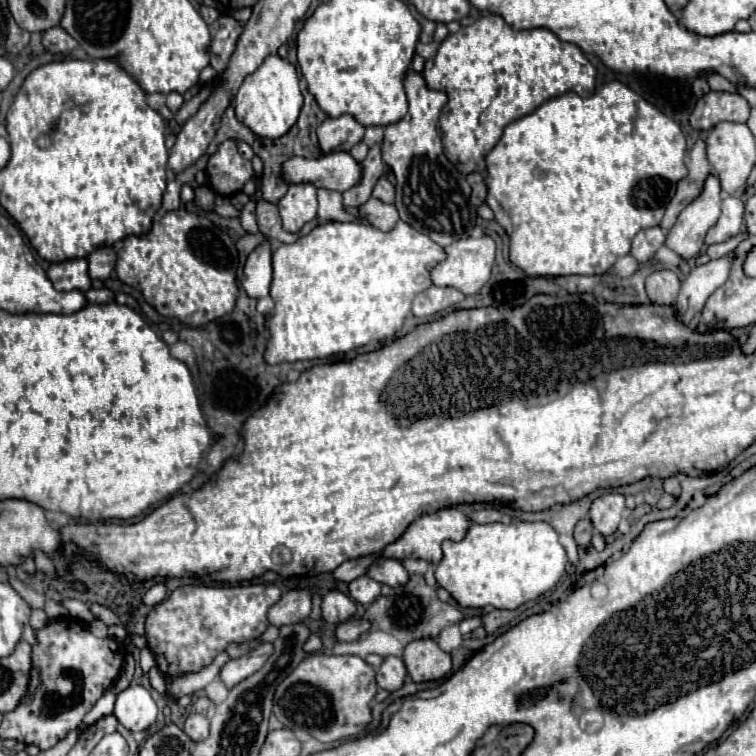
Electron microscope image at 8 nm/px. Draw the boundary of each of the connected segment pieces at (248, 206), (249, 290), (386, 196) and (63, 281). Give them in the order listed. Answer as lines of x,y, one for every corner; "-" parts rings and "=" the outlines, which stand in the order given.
250,196
250,200
244,204
244,208
240,210
240,222
242,222
242,228
246,232
258,232
258,226
256,226
256,198
=
270,244
258,246
246,260
244,274
242,274
242,288
250,298
264,298
268,296
270,282
272,282
272,264
270,264
272,252
=
380,178
372,190
372,198
378,198
386,204
394,204
394,186
386,178
=
72,258
54,262
48,268
48,278
56,290
80,290
86,292
90,288
88,264
84,258

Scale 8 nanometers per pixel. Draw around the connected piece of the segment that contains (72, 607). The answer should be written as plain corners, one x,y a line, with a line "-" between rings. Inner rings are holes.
66,599
62,602
62,605
70,612
70,615
83,622
83,623
90,623
96,620
93,617
88,604
81,602
76,599

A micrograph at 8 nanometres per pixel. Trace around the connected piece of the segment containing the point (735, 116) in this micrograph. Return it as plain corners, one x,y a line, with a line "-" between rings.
708,92
702,96
690,116
690,124
702,132
708,132
722,120
746,122
750,116
750,104
744,96
732,92

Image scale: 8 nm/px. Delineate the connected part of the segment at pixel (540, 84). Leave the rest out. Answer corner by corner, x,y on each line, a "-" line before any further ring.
492,14
460,28
456,34
448,34
438,46
434,60
426,62
422,76
428,88
448,96
438,132
446,158
460,172
470,174
484,170
484,154
500,142
510,122
568,90
578,96
590,96
596,70
576,44
562,42
554,32
546,28
516,32
502,16

